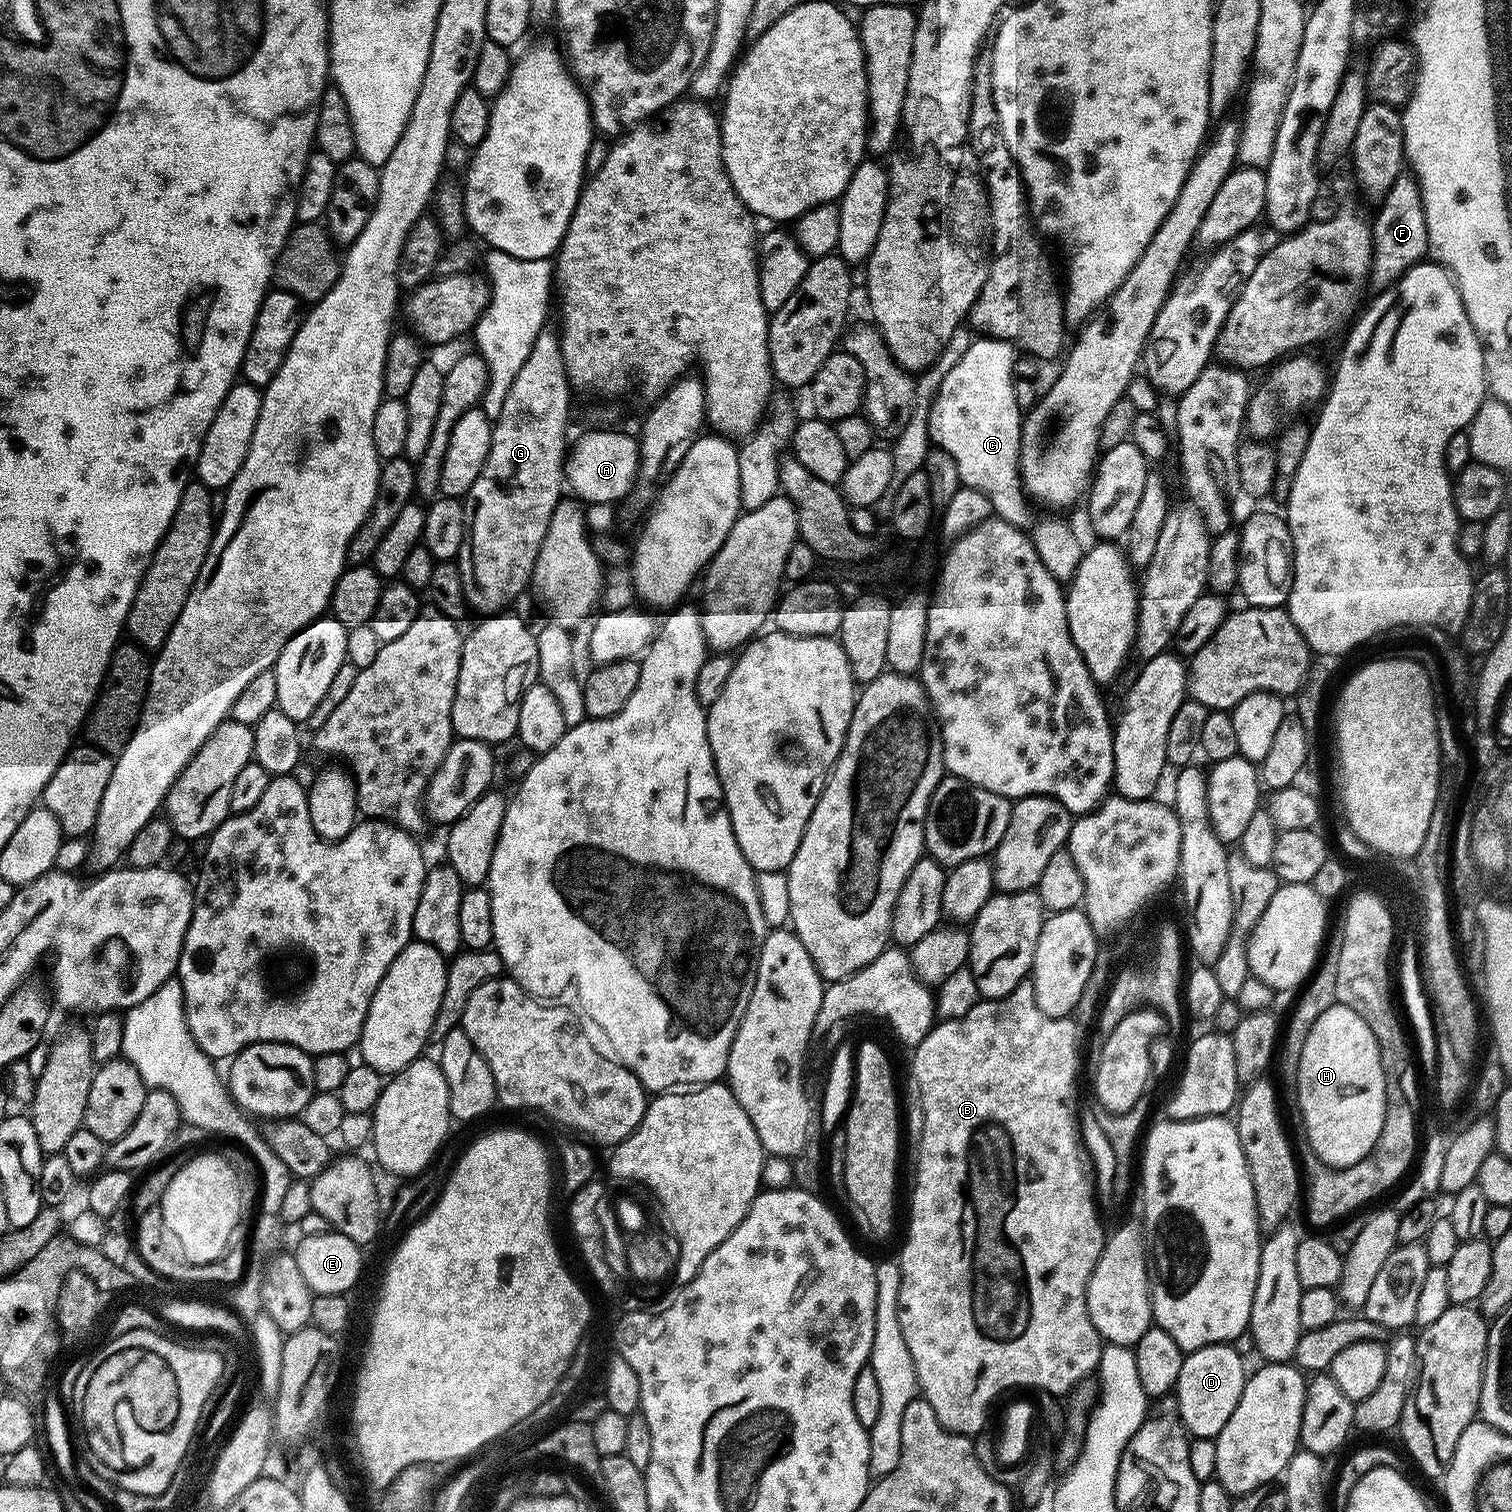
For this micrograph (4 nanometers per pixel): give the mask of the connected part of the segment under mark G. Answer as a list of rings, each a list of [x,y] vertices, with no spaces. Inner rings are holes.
[[[543,330],[537,334],[529,357],[518,370],[517,380],[510,386],[501,414],[492,426],[492,448],[484,468],[478,474],[474,486],[470,486],[463,501],[466,514],[466,534],[458,557],[462,578],[464,603],[479,614],[500,614],[507,604],[512,604],[529,587],[532,571],[538,558],[538,550],[546,538],[550,526],[550,514],[562,498],[560,487],[565,487],[564,461],[566,443],[564,431],[568,428],[568,396],[570,385],[561,360],[560,342],[552,331]]]

